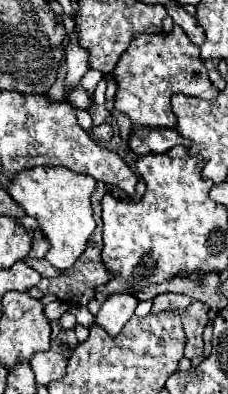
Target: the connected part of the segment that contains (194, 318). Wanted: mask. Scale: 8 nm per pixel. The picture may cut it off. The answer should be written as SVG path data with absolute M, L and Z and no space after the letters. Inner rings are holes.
M178 293L156 295L152 311L160 313L166 307L176 309L180 313L180 317L182 317L184 331L186 331L186 337L188 337L184 357L194 359L194 357L202 355L202 331L204 331L206 321L208 321L210 307L206 303L200 303L196 299L190 299L190 297L178 295Z

